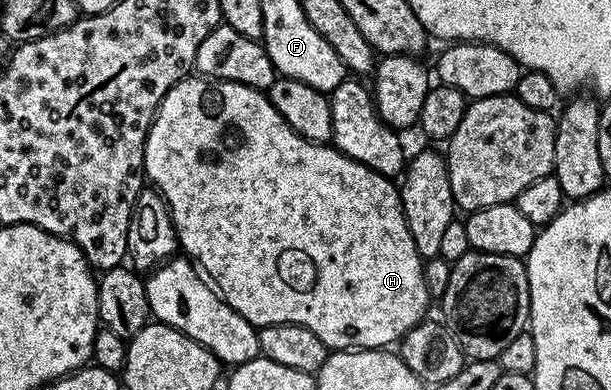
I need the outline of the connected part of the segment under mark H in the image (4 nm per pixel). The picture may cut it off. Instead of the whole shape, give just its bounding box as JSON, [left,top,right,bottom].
[143,76,429,351]

